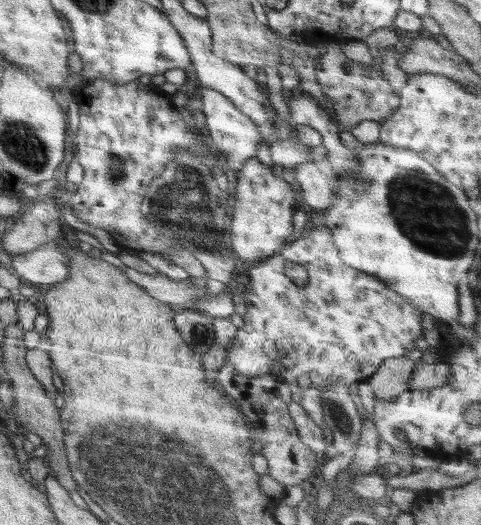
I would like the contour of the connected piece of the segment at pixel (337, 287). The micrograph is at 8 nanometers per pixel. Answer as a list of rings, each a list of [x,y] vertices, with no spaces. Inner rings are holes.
[[[313,216],[304,233],[290,241],[283,253],[261,261],[257,267],[249,270],[250,282],[242,295],[247,307],[247,312],[242,316],[244,324],[238,328],[232,347],[227,349],[226,361],[241,375],[249,377],[265,375],[270,371],[275,375],[281,374],[281,380],[290,387],[292,401],[298,403],[322,427],[322,431],[326,431],[322,413],[322,389],[336,381],[342,381],[347,386],[367,381],[382,361],[409,355],[415,348],[415,341],[424,337],[425,329],[421,326],[424,313],[409,305],[401,295],[395,295],[395,291],[385,287],[379,279],[371,279],[369,275],[347,267],[337,255],[331,230],[321,223],[319,217]],[[287,261],[299,263],[307,269],[307,287],[297,287],[285,276]],[[303,375],[311,378],[312,384],[307,390],[300,390],[297,386],[297,377]]]

